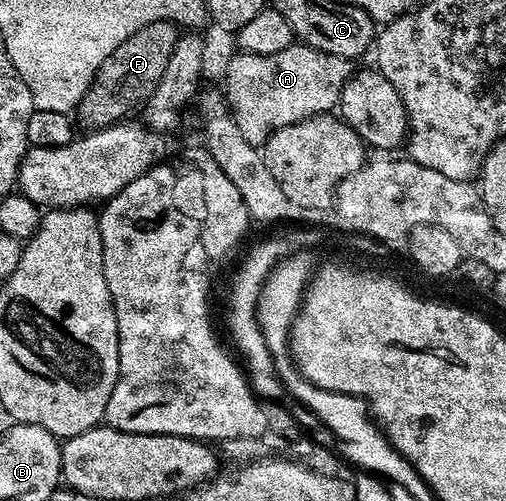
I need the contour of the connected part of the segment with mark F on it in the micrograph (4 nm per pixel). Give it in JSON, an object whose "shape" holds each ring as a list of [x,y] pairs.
{"shape":[[[172,21],[149,22],[132,33],[97,70],[92,85],[76,108],[76,115],[81,121],[87,127],[101,129],[127,118],[132,107],[148,99],[150,92],[163,78],[179,34],[179,28]]]}

